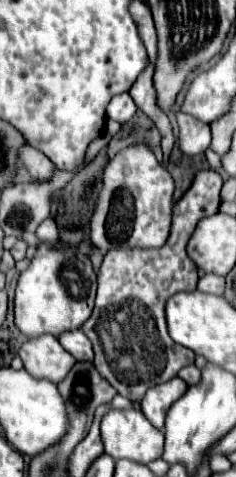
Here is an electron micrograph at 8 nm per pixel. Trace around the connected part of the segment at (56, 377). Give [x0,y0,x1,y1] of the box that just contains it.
[18,334,76,384]

